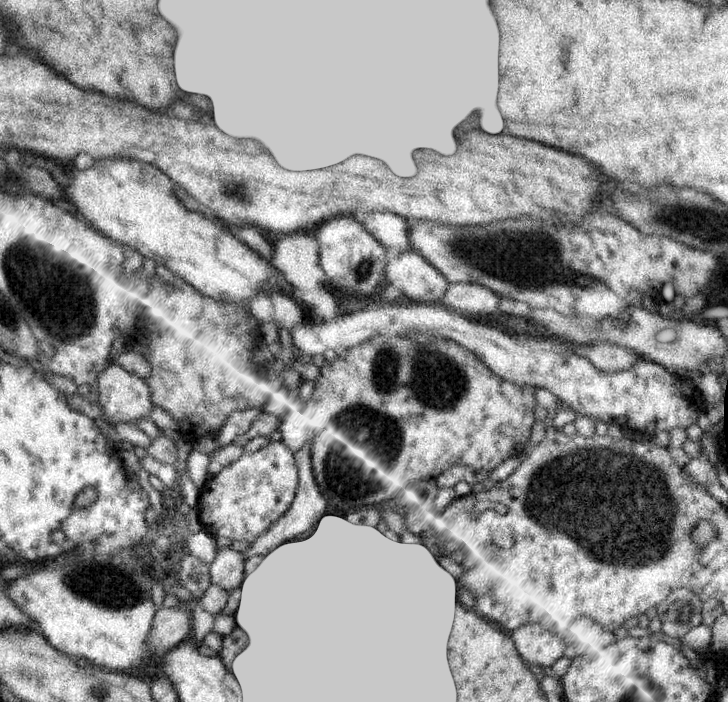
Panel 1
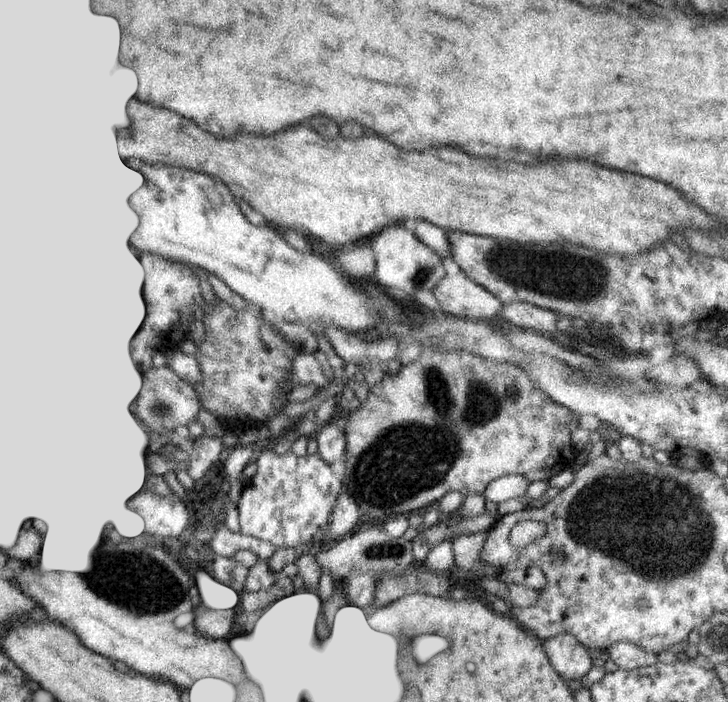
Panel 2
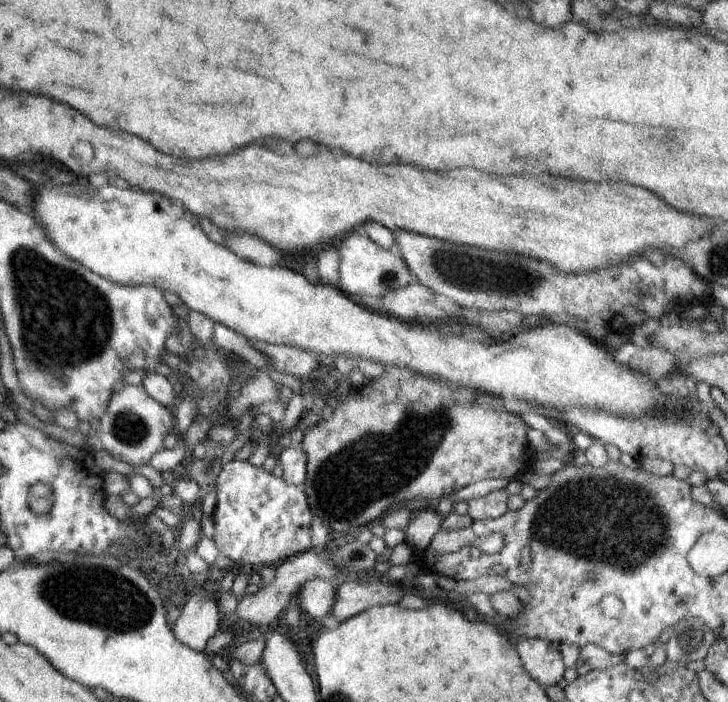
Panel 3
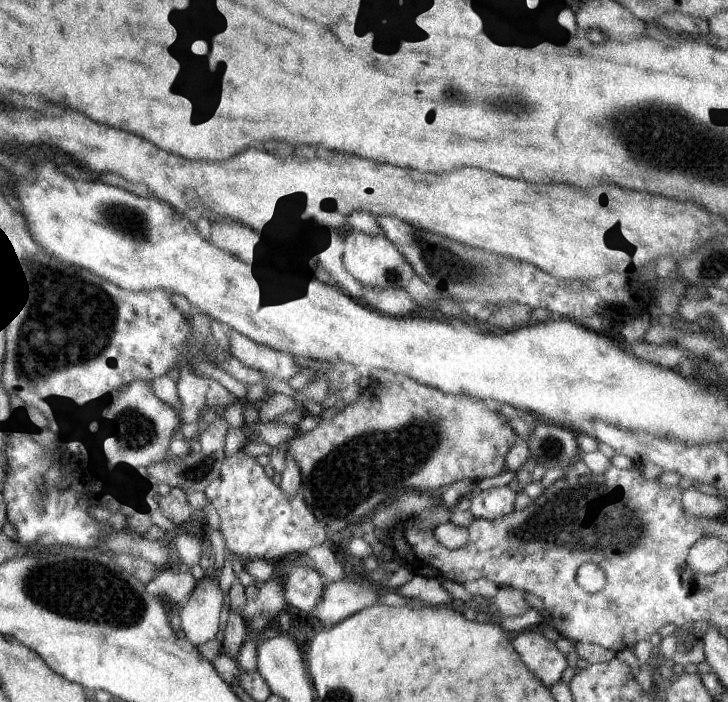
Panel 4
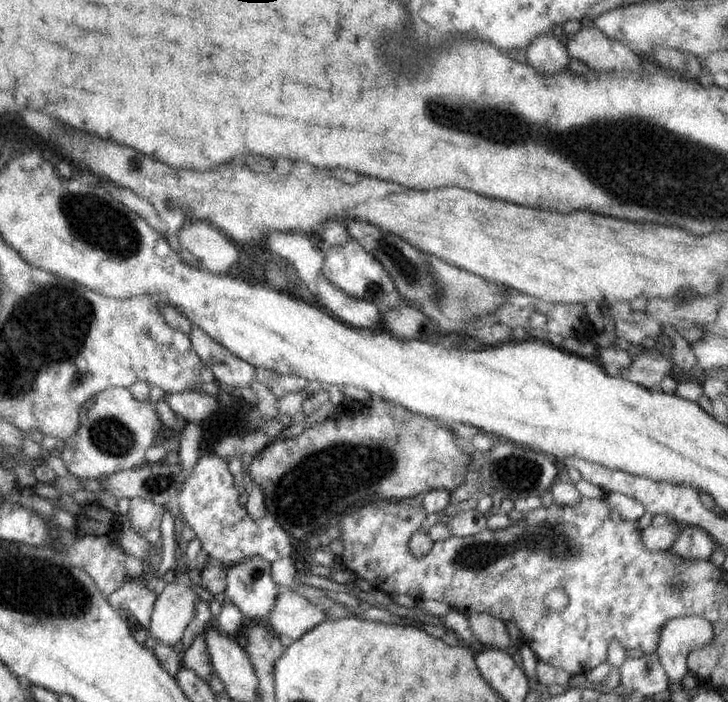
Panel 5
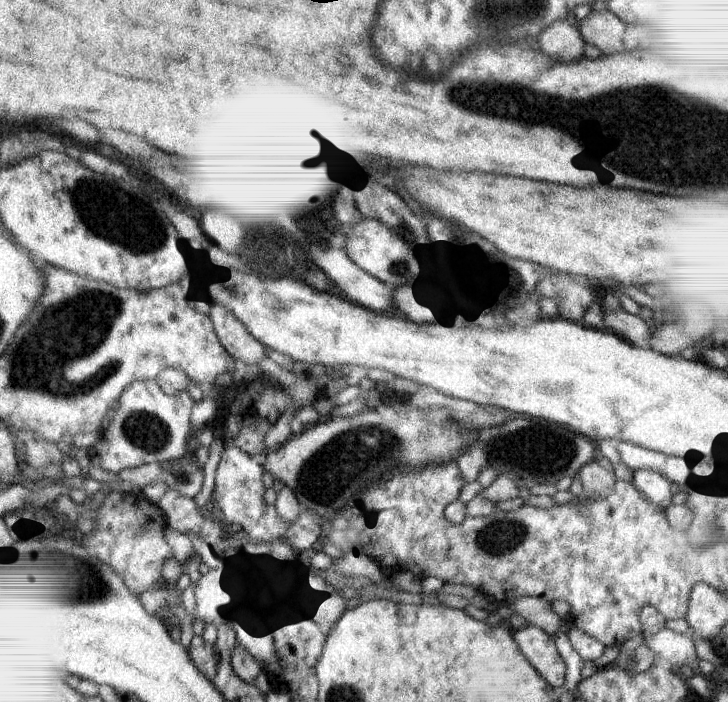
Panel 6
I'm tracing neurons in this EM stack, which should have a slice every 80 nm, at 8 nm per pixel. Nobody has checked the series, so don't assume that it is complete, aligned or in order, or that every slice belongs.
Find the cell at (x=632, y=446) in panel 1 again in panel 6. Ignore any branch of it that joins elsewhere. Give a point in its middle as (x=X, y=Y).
(x=611, y=557)

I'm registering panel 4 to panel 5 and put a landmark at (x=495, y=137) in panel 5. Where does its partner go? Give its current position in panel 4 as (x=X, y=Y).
(x=511, y=116)

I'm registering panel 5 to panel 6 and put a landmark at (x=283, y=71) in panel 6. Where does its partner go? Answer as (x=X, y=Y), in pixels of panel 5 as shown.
(x=269, y=83)

